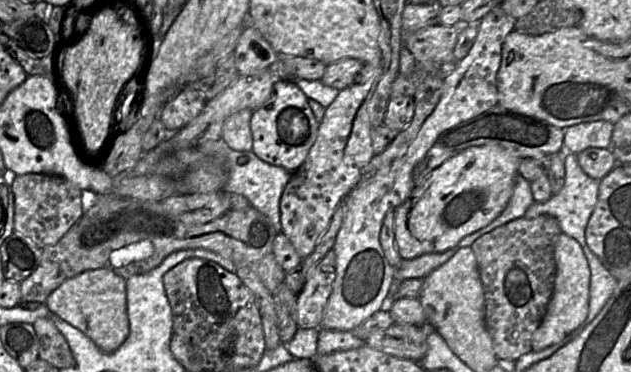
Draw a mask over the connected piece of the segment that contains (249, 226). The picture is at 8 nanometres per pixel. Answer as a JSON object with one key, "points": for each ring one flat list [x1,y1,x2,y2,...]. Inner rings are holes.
{"points":[[102,195,54,245,41,250,40,263,35,271,20,283,20,304,39,302,44,304,49,295,66,280,85,271,108,269,125,280,134,275,142,275,158,267,171,253,185,249,205,249,229,259,237,266,245,266,255,272,263,285,273,293,285,283,285,271,278,264,273,243,278,233,269,218,250,206,244,210,229,211,225,215,206,224,186,225,174,216,164,212,161,202,123,199,116,195]]}

